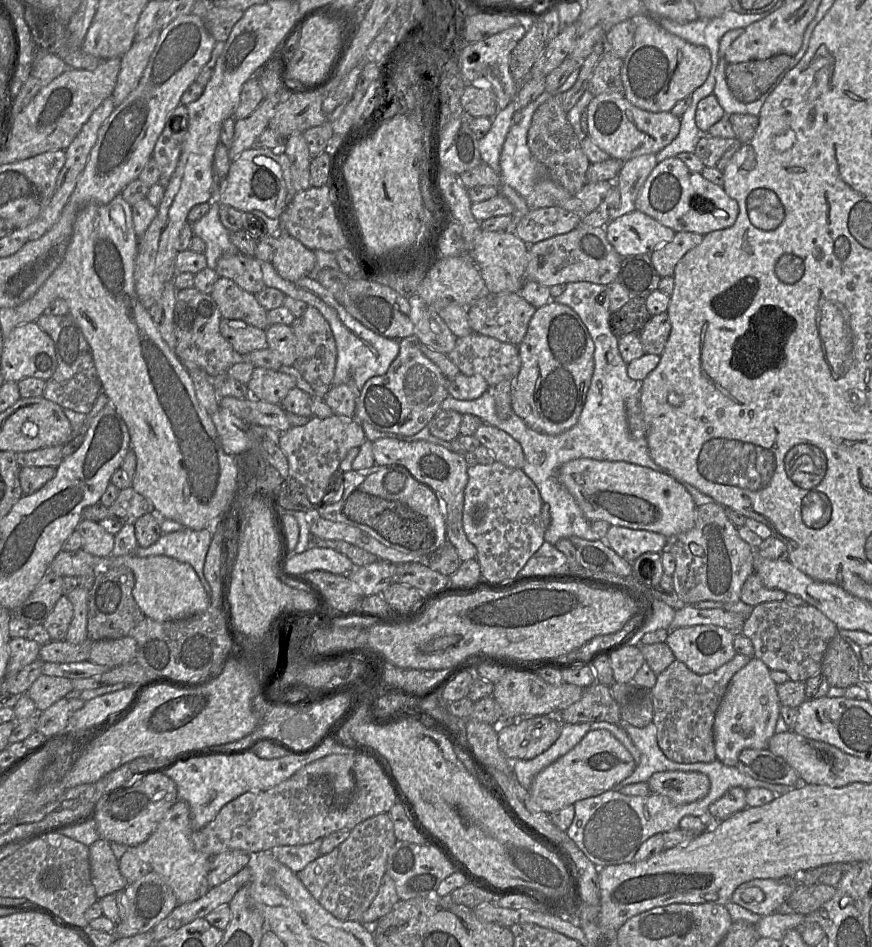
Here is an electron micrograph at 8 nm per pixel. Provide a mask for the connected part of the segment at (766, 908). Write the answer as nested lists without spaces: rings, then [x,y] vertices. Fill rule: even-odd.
[[[753,879],[740,884],[734,891],[730,901],[760,916],[767,916],[777,912],[781,905],[788,900],[795,890],[795,885],[780,882],[776,879]],[[747,888],[759,888],[763,899],[759,903],[747,904],[741,898]]]

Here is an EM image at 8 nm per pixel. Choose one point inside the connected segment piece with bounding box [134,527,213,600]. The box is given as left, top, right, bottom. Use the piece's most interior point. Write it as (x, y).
(186, 545)

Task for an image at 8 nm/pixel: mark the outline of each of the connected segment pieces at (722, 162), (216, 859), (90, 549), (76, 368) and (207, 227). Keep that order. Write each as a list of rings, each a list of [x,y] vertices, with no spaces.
[[[703,134],[696,145],[694,154],[706,167],[723,172],[741,146],[742,143],[737,138],[712,137]]]
[[[233,850],[220,853],[210,859],[208,883],[210,888],[219,886],[244,867],[248,866],[250,855],[243,851]]]
[[[82,518],[76,530],[82,537],[83,550],[98,559],[110,557],[115,544],[114,535],[106,532],[98,522]]]
[[[69,313],[65,315],[42,314],[35,322],[53,340],[57,359],[56,370],[45,382],[42,397],[58,404],[63,409],[88,414],[102,391],[102,387],[91,348],[79,325]]]
[[[211,199],[207,203],[210,205],[208,212],[191,223],[191,228],[193,235],[201,238],[206,245],[204,255],[207,267],[215,270],[220,257],[240,252],[229,239],[230,231],[223,226],[219,219],[220,204],[217,201],[211,201]]]

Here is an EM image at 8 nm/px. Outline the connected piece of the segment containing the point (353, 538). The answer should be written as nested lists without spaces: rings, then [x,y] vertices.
[[[317,510],[305,513],[311,534],[327,540],[342,540],[355,545],[379,557],[380,560],[391,563],[407,563],[429,555],[409,555],[385,546],[361,529],[340,522],[322,518]]]

